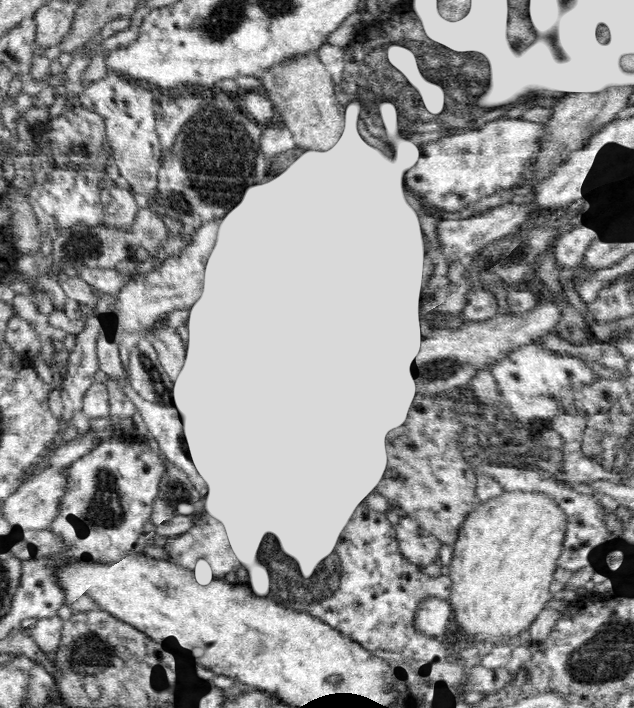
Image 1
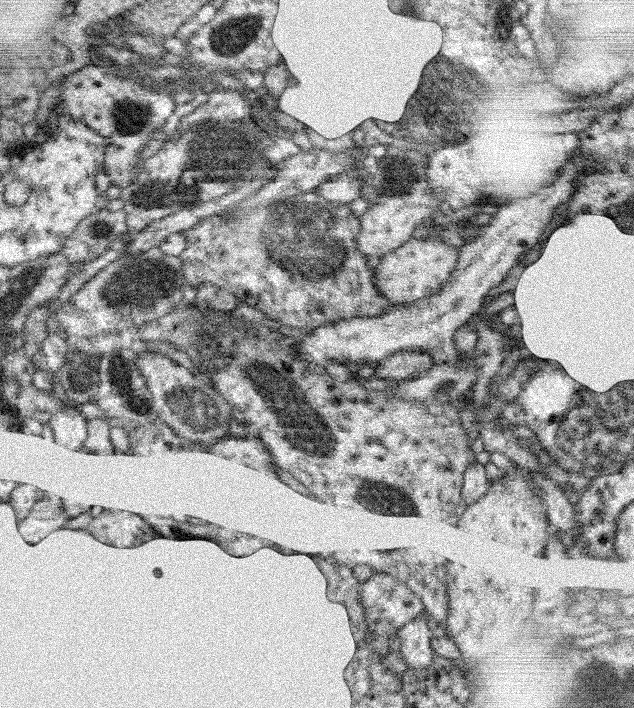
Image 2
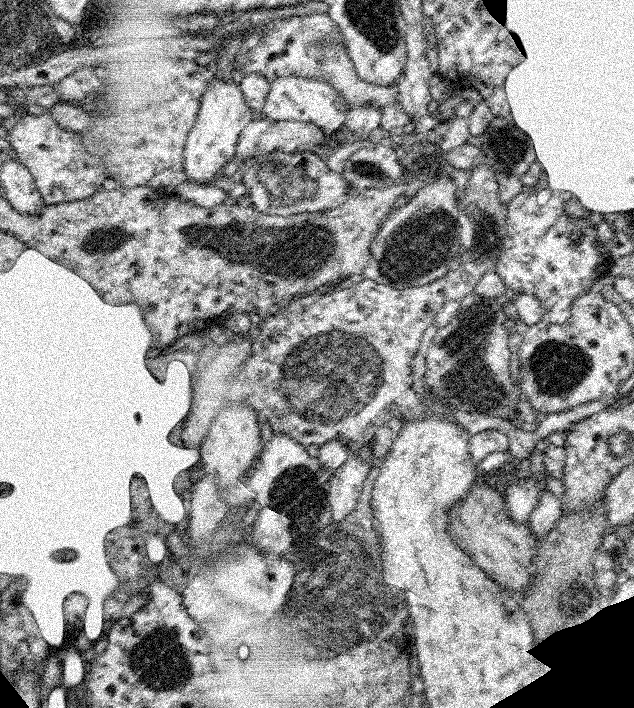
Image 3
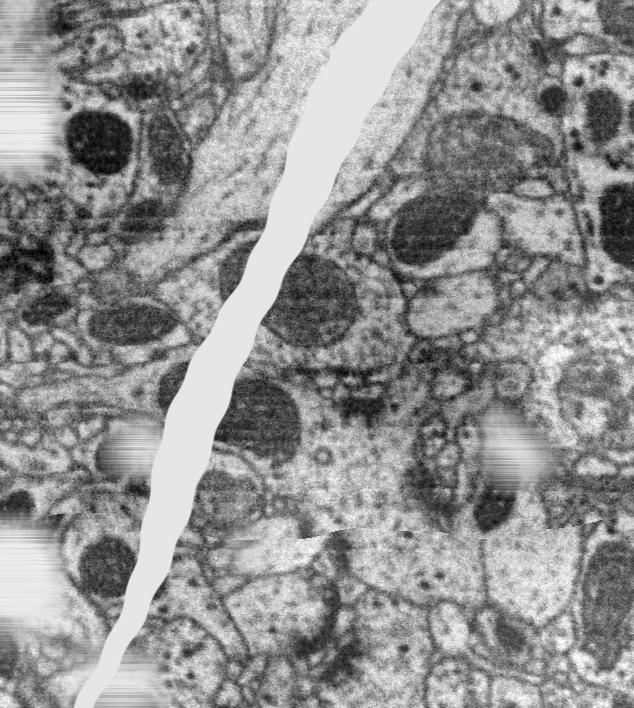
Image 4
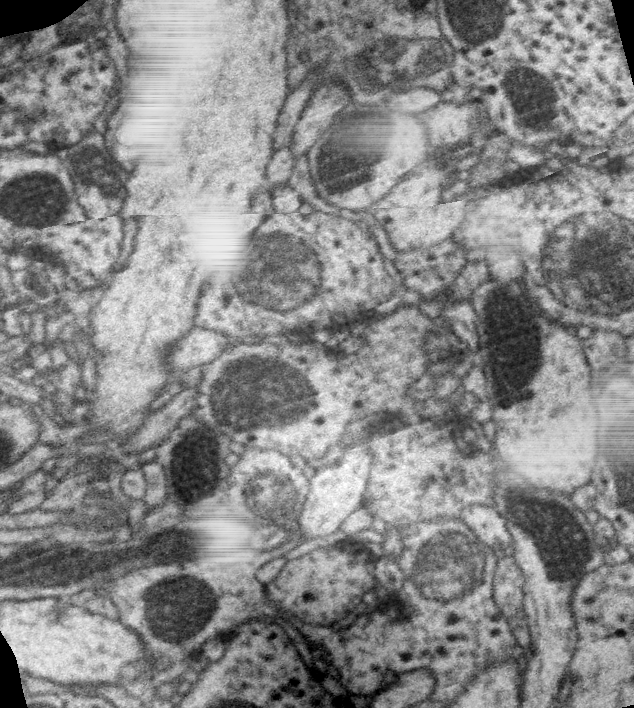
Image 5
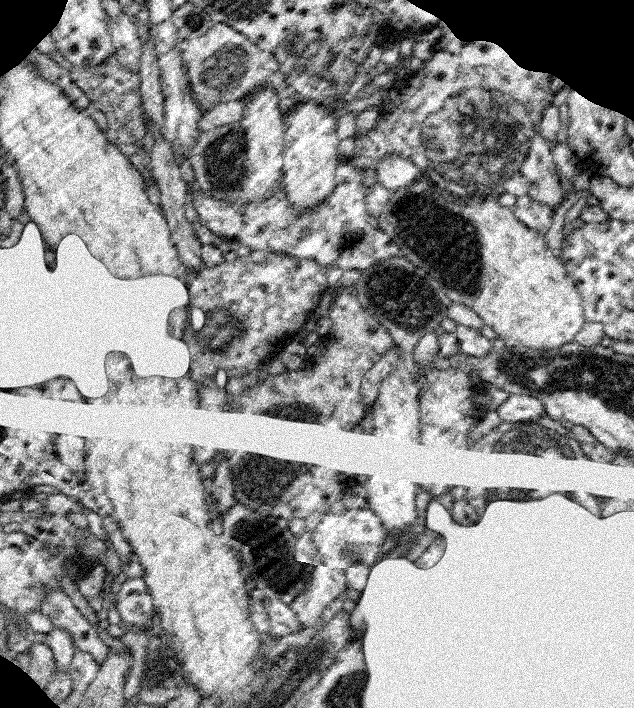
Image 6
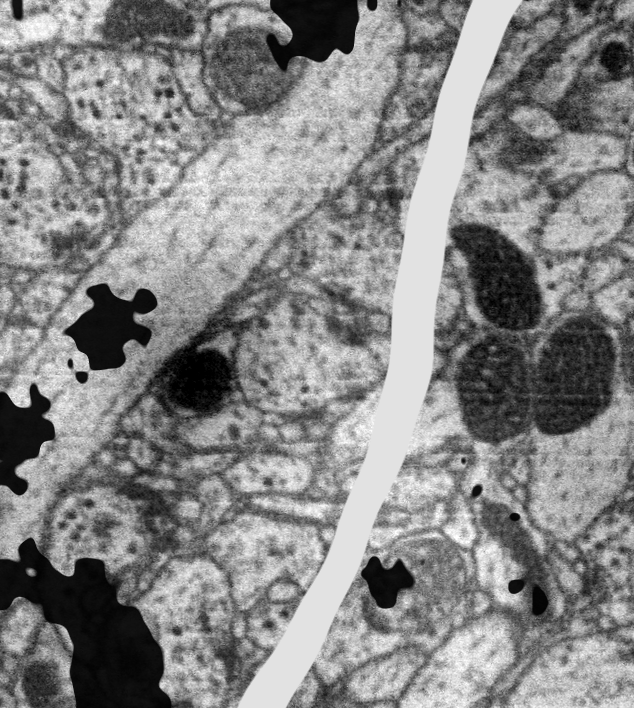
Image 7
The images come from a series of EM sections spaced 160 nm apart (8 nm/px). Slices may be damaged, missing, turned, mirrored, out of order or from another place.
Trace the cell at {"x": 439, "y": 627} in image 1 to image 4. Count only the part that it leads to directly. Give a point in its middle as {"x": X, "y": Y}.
{"x": 450, "y": 628}

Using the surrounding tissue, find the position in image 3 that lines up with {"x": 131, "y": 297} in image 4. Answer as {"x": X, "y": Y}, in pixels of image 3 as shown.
{"x": 433, "y": 274}

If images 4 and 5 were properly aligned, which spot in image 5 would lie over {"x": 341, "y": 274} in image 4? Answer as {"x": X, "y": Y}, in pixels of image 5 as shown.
{"x": 301, "y": 236}

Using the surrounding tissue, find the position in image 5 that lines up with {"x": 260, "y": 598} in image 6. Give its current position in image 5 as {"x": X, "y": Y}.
{"x": 160, "y": 470}

